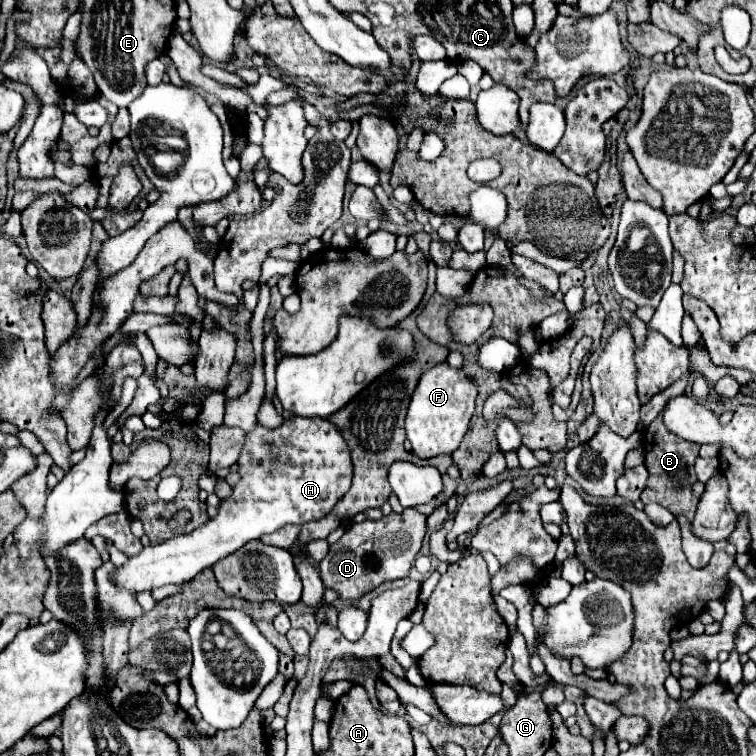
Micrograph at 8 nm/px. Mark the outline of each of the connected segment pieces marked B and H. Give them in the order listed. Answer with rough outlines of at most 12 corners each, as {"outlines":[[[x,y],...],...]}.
{"outlines":[[[658,416],[644,432],[650,472],[642,502],[690,522],[698,444]],[[328,418],[246,434],[240,480],[190,534],[142,548],[110,580],[190,582],[352,486]]]}

